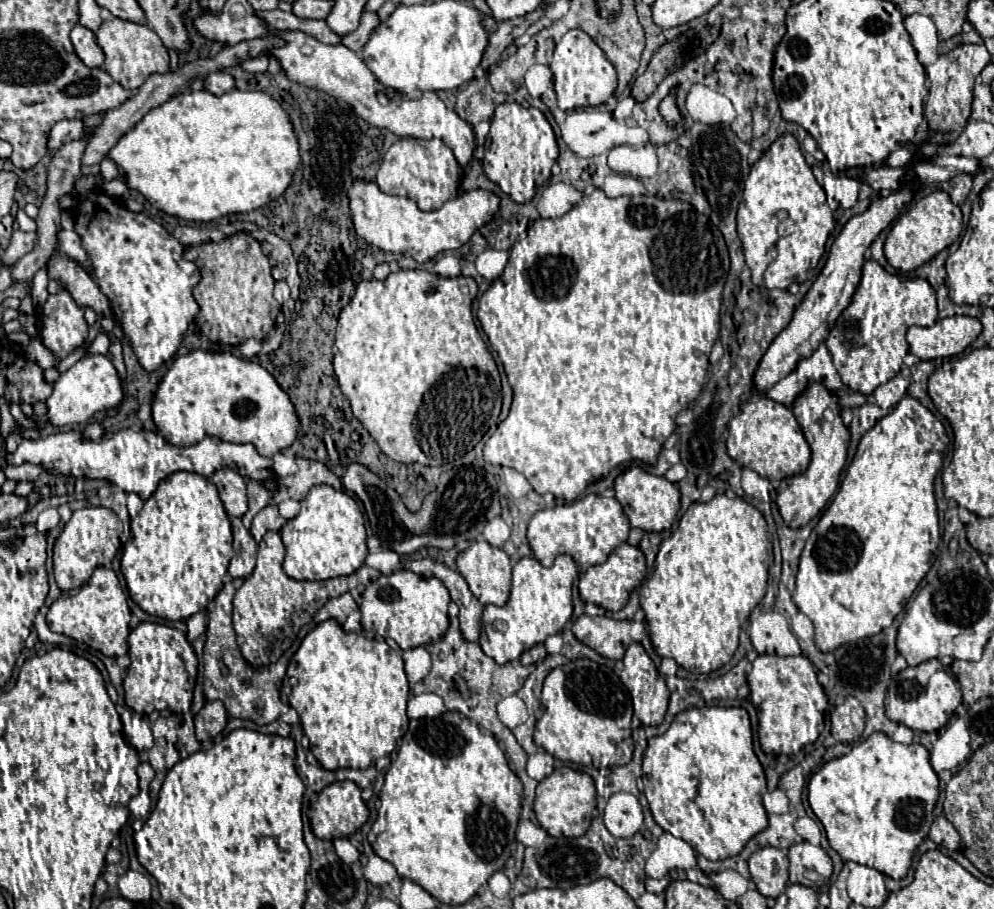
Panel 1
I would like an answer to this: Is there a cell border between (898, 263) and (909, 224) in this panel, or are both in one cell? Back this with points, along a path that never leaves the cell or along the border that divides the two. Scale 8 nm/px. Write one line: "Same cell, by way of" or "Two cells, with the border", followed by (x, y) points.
Same cell, by way of (897, 259), (906, 251), (902, 235)

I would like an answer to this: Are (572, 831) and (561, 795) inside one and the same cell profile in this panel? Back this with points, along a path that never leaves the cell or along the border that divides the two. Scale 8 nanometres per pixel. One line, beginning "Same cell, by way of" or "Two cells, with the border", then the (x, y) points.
Same cell, by way of (560, 819)

